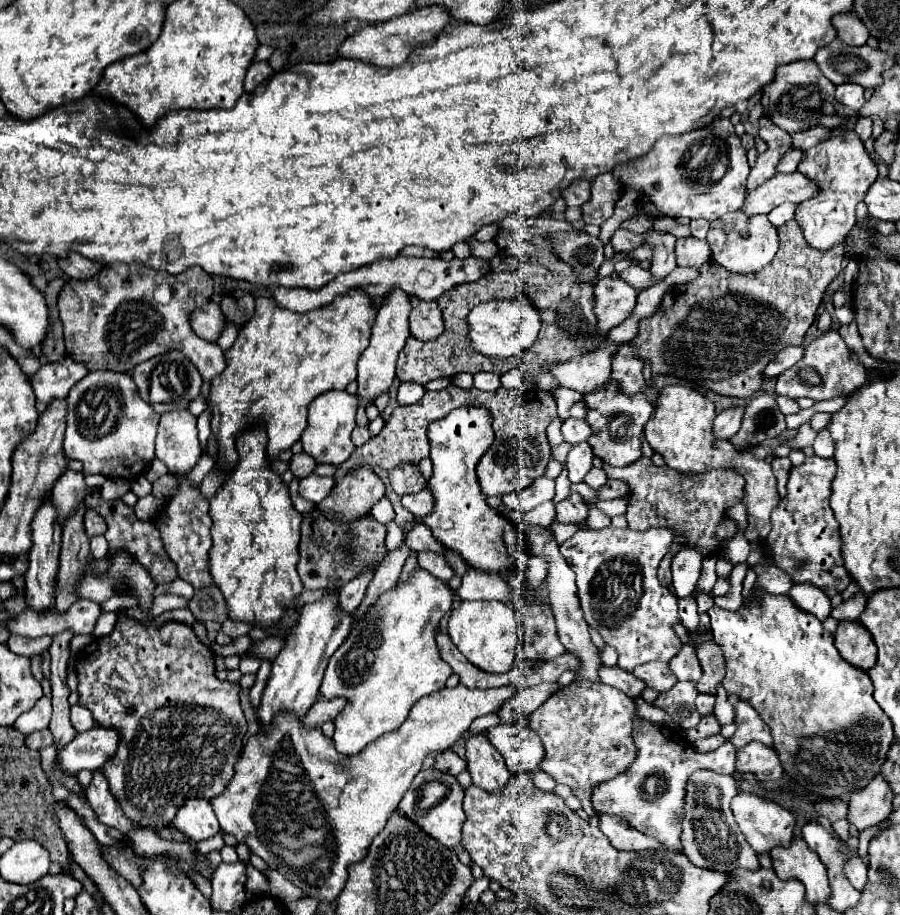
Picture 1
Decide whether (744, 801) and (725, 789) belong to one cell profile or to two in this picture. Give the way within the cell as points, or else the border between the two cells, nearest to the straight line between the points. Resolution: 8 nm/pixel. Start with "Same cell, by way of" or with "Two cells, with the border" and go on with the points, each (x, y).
Two cells, with the border (740, 791), (733, 798), (731, 808), (737, 824), (739, 824), (739, 828), (747, 841)

